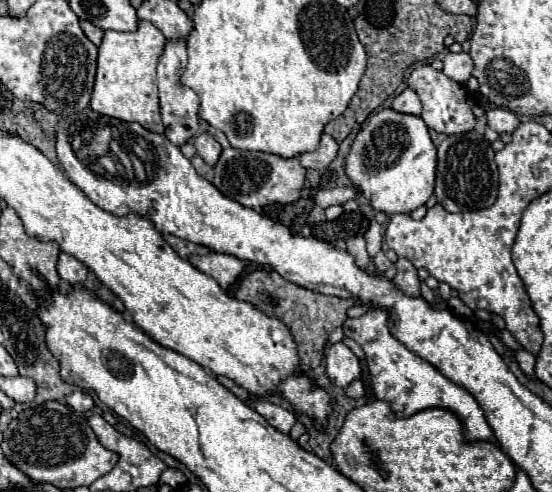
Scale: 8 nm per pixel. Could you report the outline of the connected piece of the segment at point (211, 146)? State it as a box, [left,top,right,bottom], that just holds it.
[193,132,221,166]

